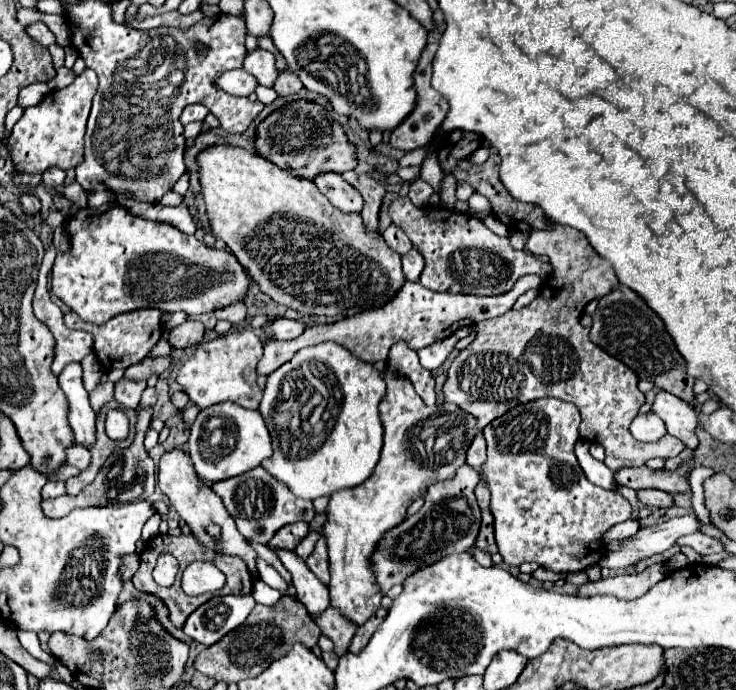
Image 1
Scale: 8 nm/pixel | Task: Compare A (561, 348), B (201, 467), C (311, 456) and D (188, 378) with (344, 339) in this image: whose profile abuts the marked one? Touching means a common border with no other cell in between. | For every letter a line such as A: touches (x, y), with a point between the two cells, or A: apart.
A: touches (493, 317)
B: apart
C: touches (318, 344)
D: touches (260, 358)

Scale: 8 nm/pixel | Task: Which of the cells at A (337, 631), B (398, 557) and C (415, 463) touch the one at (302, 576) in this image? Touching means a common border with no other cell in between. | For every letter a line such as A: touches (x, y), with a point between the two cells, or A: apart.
A: touches (321, 611)
B: apart
C: touches (328, 595)

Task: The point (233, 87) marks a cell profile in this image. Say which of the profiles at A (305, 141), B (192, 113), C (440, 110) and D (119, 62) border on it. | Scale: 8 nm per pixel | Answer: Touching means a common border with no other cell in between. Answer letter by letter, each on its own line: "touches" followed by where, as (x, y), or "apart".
A: apart
B: apart
C: apart
D: touches (225, 90)

